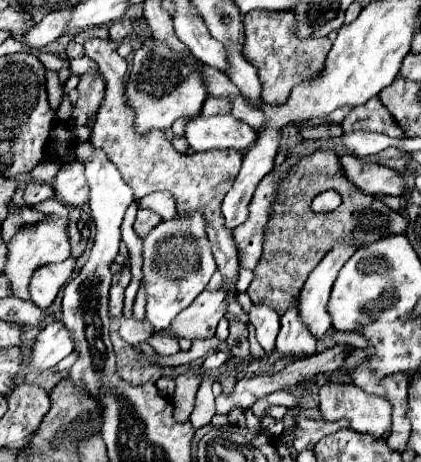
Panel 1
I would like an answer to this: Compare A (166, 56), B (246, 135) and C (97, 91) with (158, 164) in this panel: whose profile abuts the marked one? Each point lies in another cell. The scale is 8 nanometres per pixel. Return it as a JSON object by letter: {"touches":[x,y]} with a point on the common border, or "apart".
{"A":{"touches":[133,116]},"B":{"touches":[215,149]},"C":{"touches":[104,93]}}

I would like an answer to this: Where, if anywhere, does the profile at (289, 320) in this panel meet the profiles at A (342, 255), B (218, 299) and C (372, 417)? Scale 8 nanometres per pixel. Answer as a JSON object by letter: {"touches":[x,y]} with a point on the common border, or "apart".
{"A":{"touches":[303,322]},"B":"apart","C":"apart"}

